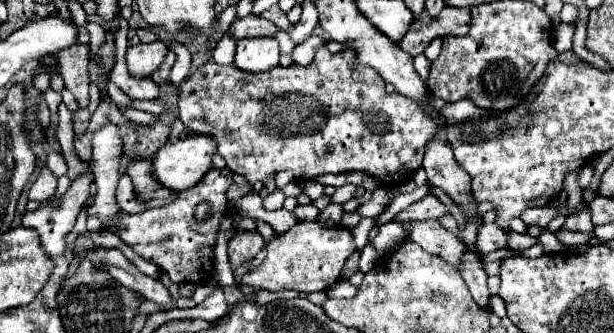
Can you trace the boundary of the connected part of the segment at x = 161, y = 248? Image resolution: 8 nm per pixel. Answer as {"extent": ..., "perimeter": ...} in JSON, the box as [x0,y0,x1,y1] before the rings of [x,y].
{"extent":[118,168,234,282],"perimeter":[[[212,168],[194,188],[180,192],[176,200],[172,200],[166,206],[160,208],[152,208],[146,210],[142,214],[128,214],[128,212],[118,212],[118,236],[120,240],[124,240],[138,256],[142,256],[148,262],[154,262],[156,266],[160,266],[170,280],[174,282],[200,282],[204,278],[212,276],[212,248],[216,242],[216,232],[218,232],[218,220],[222,214],[226,214],[228,210],[228,202],[226,202],[226,192],[228,188],[234,184],[232,180],[232,172],[230,168]]]}

